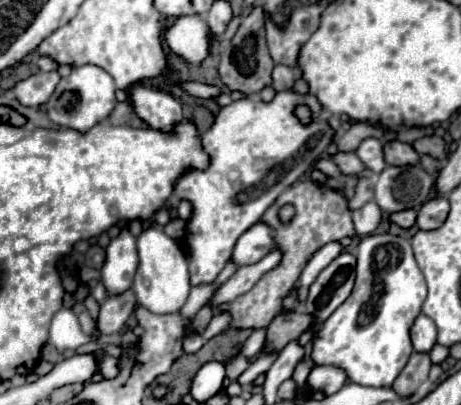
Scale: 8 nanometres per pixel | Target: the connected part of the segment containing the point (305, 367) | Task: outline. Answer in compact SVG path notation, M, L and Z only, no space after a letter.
M301 360L301 362L297 364L295 372L293 372L293 380L295 380L299 386L305 386L305 384L307 384L307 376L309 376L309 372L311 372L313 366L315 366L315 364L313 364L311 360L309 360L309 362Z

